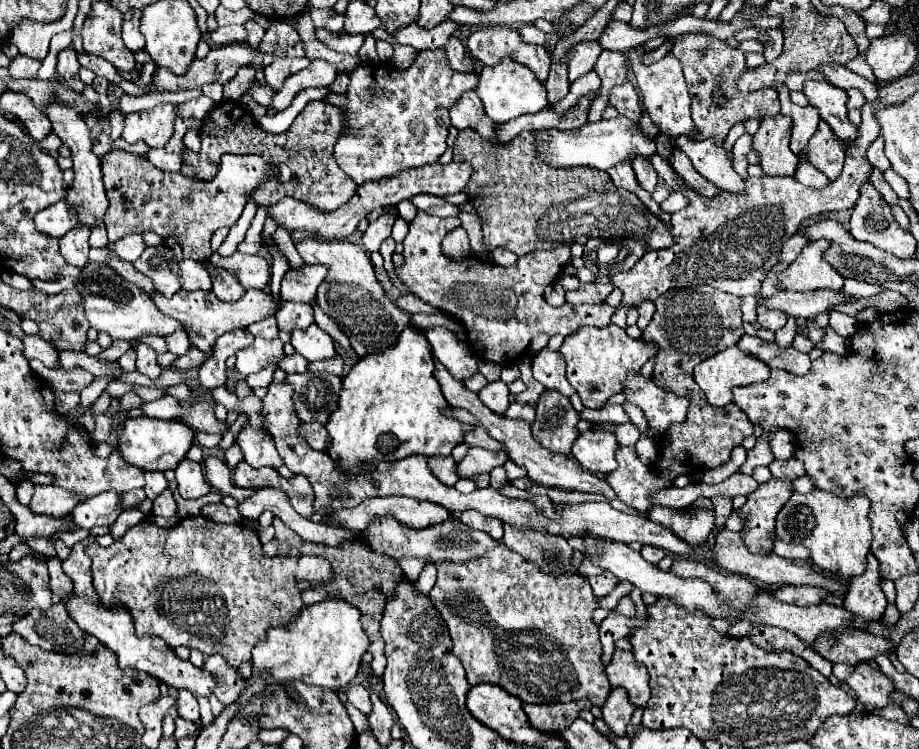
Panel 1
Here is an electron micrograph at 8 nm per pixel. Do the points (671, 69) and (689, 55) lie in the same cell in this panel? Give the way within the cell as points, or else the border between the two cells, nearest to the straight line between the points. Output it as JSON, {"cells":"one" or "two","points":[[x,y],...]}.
{"cells":"two","points":[[670,52],[682,64],[683,74],[685,75],[689,95],[691,96],[691,116],[693,120]]}

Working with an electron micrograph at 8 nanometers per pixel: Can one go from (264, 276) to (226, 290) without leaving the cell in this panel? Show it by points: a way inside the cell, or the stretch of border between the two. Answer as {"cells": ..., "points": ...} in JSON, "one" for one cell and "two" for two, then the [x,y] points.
{"cells":"two","points":[[208,260],[214,265],[222,266],[224,269],[235,272],[238,276],[238,281],[247,290]]}

